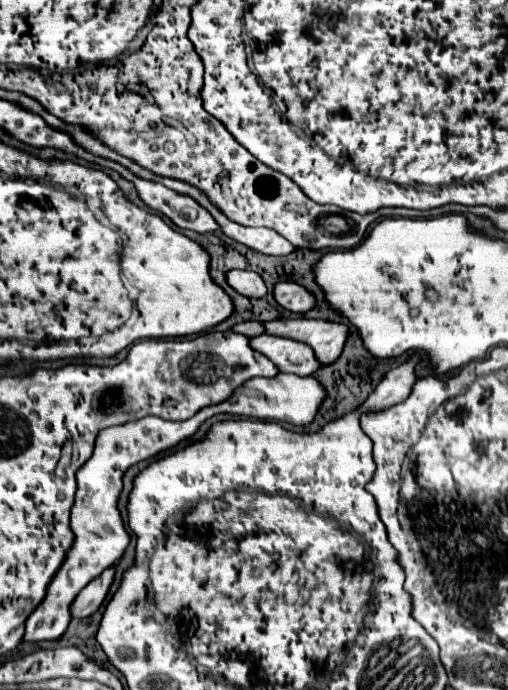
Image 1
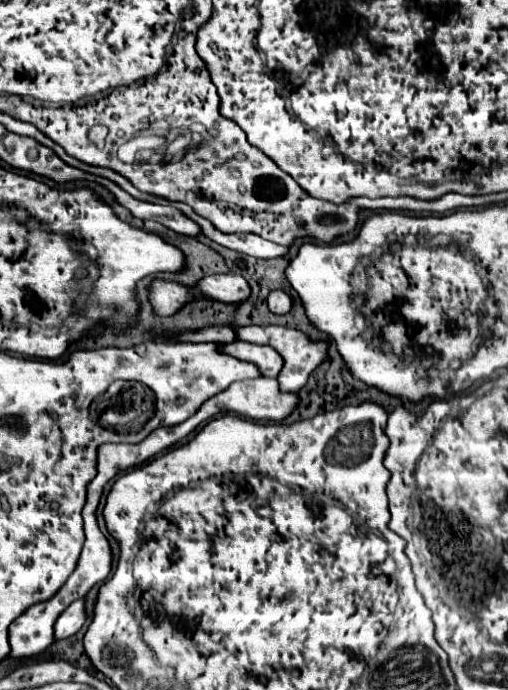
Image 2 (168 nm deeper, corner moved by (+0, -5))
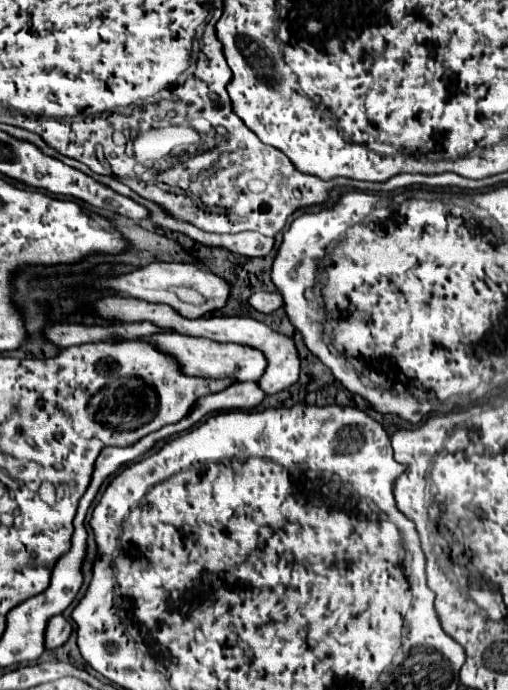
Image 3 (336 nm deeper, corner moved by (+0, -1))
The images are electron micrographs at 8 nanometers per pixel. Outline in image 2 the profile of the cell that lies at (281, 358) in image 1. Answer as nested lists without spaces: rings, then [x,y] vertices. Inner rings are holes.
[[[232,341],[222,345],[224,353],[230,357],[238,357],[240,361],[250,361],[258,367],[262,377],[276,377],[282,369],[282,357],[272,347],[262,347],[244,341]]]

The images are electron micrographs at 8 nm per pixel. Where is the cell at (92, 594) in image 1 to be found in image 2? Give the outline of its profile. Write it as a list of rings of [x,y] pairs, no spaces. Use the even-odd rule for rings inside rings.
[[[78,599],[70,605],[70,609],[66,609],[58,621],[54,623],[54,637],[56,639],[66,639],[70,635],[74,635],[86,621],[86,613],[84,613],[84,601]]]

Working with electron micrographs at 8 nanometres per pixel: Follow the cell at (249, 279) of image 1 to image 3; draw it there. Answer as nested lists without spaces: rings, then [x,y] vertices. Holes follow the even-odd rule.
[[[150,263],[128,275],[122,275],[118,279],[104,281],[104,287],[120,291],[122,295],[128,295],[128,297],[144,299],[148,303],[170,305],[178,315],[182,315],[186,319],[198,319],[210,311],[222,309],[232,291],[232,285],[226,279],[214,275],[212,271],[208,271],[200,265],[192,265],[192,263]],[[184,289],[188,289],[188,293],[196,293],[202,301],[190,301],[190,299],[180,297],[180,291],[184,291]]]

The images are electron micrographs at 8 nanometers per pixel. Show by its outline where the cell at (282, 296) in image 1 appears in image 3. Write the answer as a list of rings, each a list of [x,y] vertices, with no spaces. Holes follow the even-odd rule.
[[[254,293],[250,297],[250,305],[256,309],[256,311],[262,311],[262,313],[272,313],[276,309],[282,307],[282,295],[280,293]]]

